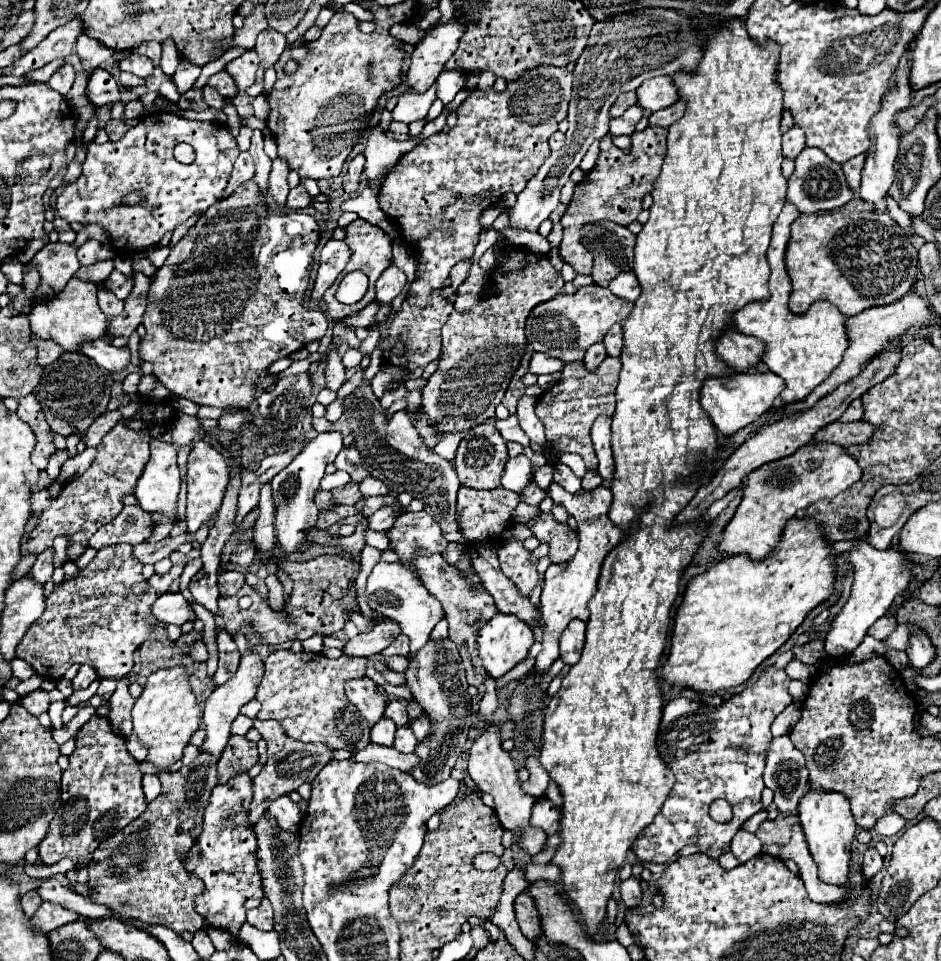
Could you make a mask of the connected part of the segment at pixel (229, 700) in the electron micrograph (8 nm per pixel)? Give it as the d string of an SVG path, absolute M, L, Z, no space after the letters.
M248 643L248 651L242 655L242 661L240 661L240 667L238 671L224 683L220 685L218 689L212 691L212 695L208 697L206 701L206 707L204 707L204 725L206 725L206 741L204 745L200 747L200 751L204 753L210 753L214 757L220 757L220 753L224 751L226 743L228 743L228 737L230 737L230 725L232 721L238 717L240 713L240 707L246 705L248 701L254 699L256 695L256 685L260 685L260 677L264 675L264 661L260 659L260 655L254 651L254 647Z

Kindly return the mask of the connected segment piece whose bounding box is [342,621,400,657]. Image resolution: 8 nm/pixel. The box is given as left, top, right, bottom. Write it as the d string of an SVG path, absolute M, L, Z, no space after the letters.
M394 621L376 623L374 631L360 633L354 639L348 639L342 647L342 653L348 657L372 657L384 651L398 635L400 635L398 623Z

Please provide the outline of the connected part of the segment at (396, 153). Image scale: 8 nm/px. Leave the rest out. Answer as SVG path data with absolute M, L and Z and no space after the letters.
M380 127L372 129L368 147L364 151L366 157L366 167L364 167L364 175L368 181L382 181L384 171L388 167L392 167L404 153L412 151L421 143L417 137L406 139L405 141L396 141L390 139Z

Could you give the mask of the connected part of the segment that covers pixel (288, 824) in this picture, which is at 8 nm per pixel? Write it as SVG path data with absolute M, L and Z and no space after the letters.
M286 795L278 797L276 801L272 801L272 805L268 807L268 811L278 817L278 823L280 823L282 829L296 831L298 825L300 825L300 821L302 821L300 807L296 803L292 803L290 797L286 797Z

